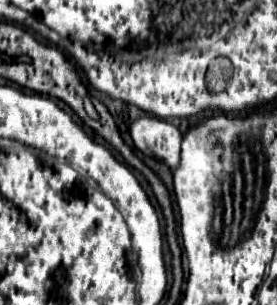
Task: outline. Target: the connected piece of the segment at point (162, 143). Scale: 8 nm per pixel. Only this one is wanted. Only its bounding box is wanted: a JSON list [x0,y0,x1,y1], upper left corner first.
[130,117,182,167]

